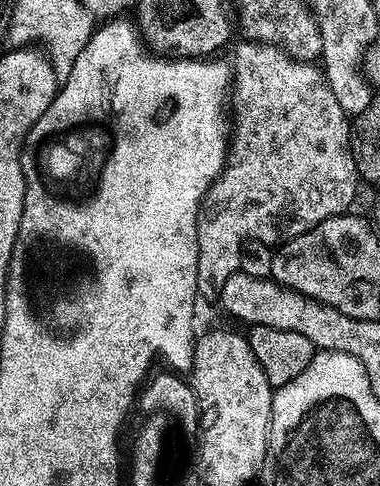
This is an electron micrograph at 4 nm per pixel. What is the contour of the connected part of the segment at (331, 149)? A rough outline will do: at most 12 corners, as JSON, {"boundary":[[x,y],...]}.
{"boundary":[[235,48],[199,296],[348,211],[352,121],[314,63]]}

